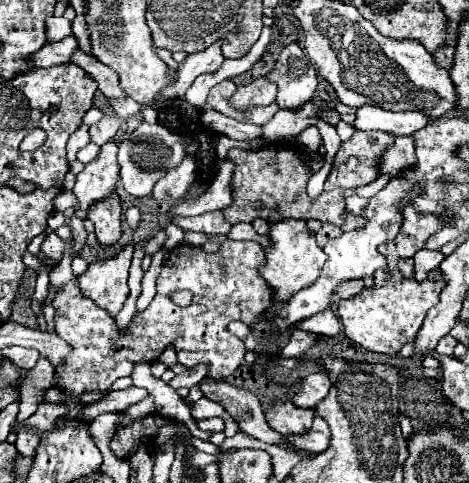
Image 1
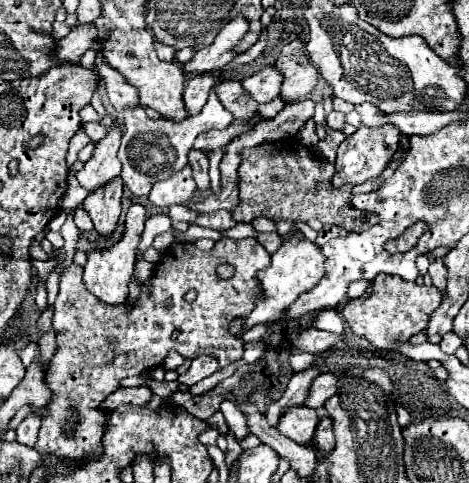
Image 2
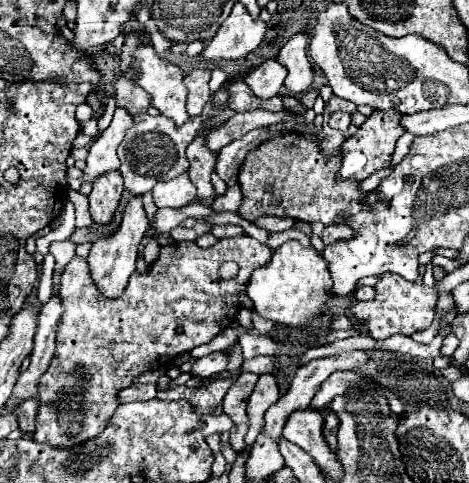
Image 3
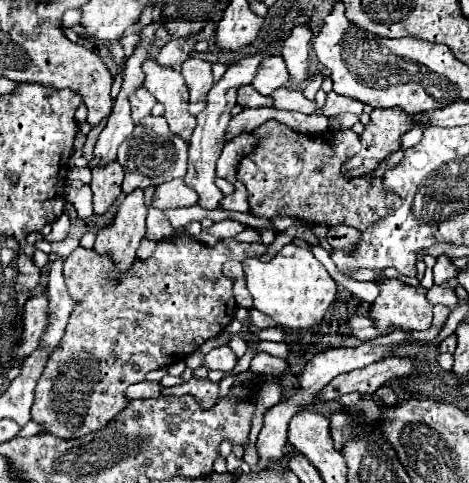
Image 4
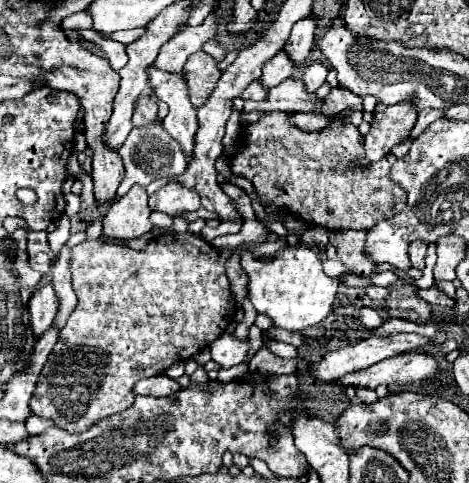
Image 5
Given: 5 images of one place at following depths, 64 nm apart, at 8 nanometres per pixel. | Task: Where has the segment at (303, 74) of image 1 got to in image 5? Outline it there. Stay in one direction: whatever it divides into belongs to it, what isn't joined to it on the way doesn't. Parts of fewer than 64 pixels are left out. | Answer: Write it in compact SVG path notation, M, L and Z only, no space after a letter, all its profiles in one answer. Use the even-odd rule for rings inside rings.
M314 16L298 20L298 24L292 28L288 42L284 44L284 52L288 54L288 58L292 60L294 66L302 66L314 46L314 36L316 36L314 20L316 20Z

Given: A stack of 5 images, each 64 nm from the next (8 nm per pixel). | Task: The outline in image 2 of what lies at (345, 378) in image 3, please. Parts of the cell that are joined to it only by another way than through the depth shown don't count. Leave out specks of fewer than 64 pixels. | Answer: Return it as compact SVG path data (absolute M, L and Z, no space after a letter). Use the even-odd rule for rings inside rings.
M324 372L324 374L318 374L312 384L310 384L310 392L308 392L308 398L304 402L304 406L308 408L322 408L324 400L328 400L332 396L332 392L336 392L336 376L332 372Z

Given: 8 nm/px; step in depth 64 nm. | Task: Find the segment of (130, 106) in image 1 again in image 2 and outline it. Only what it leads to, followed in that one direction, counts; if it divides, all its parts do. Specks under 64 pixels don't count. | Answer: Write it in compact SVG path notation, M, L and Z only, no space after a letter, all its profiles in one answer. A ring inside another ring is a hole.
M216 86L212 88L210 98L200 114L188 116L186 120L182 120L178 124L172 120L166 120L166 118L150 120L142 106L122 110L124 134L122 134L122 144L118 150L118 160L122 162L120 178L134 196L148 196L154 182L168 178L172 172L178 172L178 168L184 168L188 164L186 154L190 152L190 148L200 132L212 129L223 130L232 124L232 114L226 112L220 101L216 100L214 90L216 90Z

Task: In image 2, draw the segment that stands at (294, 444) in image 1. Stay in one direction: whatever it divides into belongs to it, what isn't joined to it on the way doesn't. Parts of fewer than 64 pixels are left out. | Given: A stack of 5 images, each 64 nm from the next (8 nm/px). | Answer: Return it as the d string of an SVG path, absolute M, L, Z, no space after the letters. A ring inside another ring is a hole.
M322 416L318 426L316 426L316 432L314 432L314 438L312 438L312 446L322 452L322 454L328 454L332 448L334 448L334 434L332 434L332 420L328 420L328 416Z

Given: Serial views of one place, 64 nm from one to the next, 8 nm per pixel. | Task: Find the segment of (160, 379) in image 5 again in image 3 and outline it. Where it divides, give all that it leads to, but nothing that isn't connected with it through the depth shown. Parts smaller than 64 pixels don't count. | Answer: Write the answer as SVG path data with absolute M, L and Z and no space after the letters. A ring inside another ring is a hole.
M134 384L134 386L128 386L124 390L118 392L118 400L120 404L124 402L144 402L144 400L150 400L156 396L156 386L154 384ZM146 386L152 386L152 390L146 390Z

